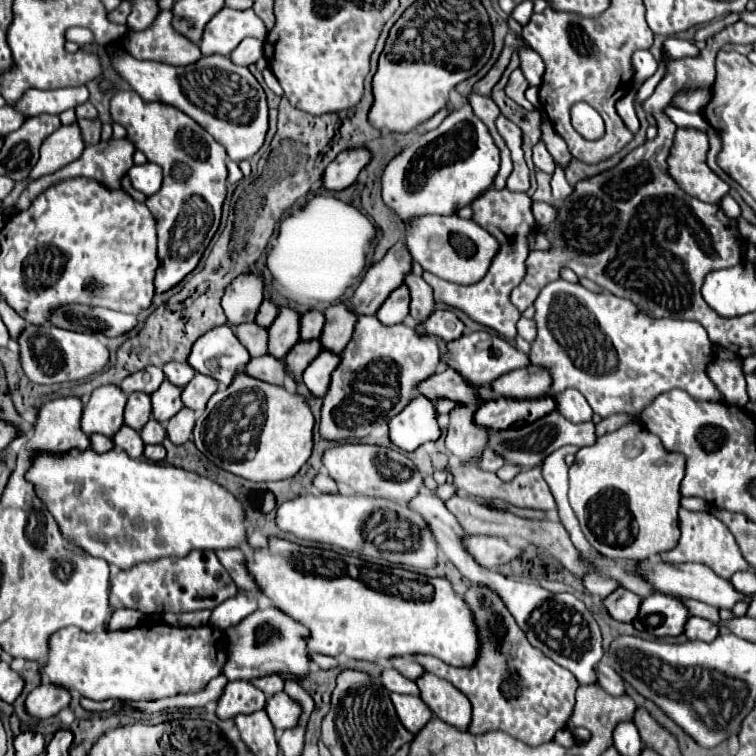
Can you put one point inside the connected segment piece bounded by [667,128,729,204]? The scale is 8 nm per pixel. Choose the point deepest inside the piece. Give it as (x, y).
(688, 160)

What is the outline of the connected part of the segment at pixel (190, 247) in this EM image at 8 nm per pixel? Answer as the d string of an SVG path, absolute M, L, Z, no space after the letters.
M133 90L117 92L111 98L111 118L125 126L127 140L133 142L135 150L141 150L149 162L163 168L163 190L145 200L145 206L157 222L159 268L155 272L155 292L161 294L177 286L197 268L219 228L221 206L227 194L227 154L209 132L181 110L157 102L145 104Z

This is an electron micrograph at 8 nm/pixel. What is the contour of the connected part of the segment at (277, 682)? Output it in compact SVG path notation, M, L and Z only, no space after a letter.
M269 674L269 676L261 676L261 678L253 678L251 680L253 686L257 686L259 690L263 690L267 696L273 696L277 692L283 690L283 678L279 674Z

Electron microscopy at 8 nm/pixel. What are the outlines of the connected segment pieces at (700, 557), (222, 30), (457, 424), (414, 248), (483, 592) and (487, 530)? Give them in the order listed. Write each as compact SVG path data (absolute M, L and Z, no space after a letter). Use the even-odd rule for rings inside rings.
M681 508L679 510L679 528L681 528L679 544L675 548L667 550L667 552L661 552L659 554L661 560L671 562L671 564L701 562L701 564L709 566L713 572L717 572L717 576L721 576L721 578L731 578L739 570L749 570L749 564L743 562L741 550L737 548L737 542L733 540L733 534L713 514L709 514L709 512L691 512L691 510Z
M225 6L207 22L199 48L205 56L209 54L229 56L247 36L265 40L267 30L263 20L253 10L233 10Z
M457 404L449 416L449 432L447 432L447 448L461 460L461 462L477 462L481 450L487 446L487 428L473 424L475 408L465 404Z
M457 214L441 218L421 216L409 224L405 234L407 234L407 248L413 260L419 262L423 270L455 284L475 284L477 280L481 280L489 270L489 264L499 248L497 240L487 230L483 230L473 220L459 218Z
M471 584L463 594L463 600L473 612L475 624L479 626L477 630L481 638L481 650L477 664L469 668L457 668L435 660L433 656L415 656L415 660L427 672L449 680L453 686L467 694L473 706L471 722L467 728L471 734L503 730L529 746L551 742L557 728L565 728L573 712L575 690L579 686L577 680L573 680L569 670L561 668L529 644L525 632L517 626L505 604L501 604L501 598L497 598L493 588Z
M451 496L447 502L445 502L447 510L457 518L457 522L461 524L461 528L467 532L467 534L493 534L493 536L501 536L505 540L511 540L511 544L517 544L517 546L525 546L525 544L535 544L535 546L541 546L545 548L555 560L559 560L569 572L573 572L575 576L583 576L585 572L589 570L595 570L591 568L587 562L581 560L579 552L573 548L571 540L569 540L569 534L565 532L565 528L561 526L561 522L547 522L547 520L525 520L525 518L519 518L519 516L513 516L513 514L505 514L505 512L497 512L497 510L489 510L469 498L461 498L461 496Z

